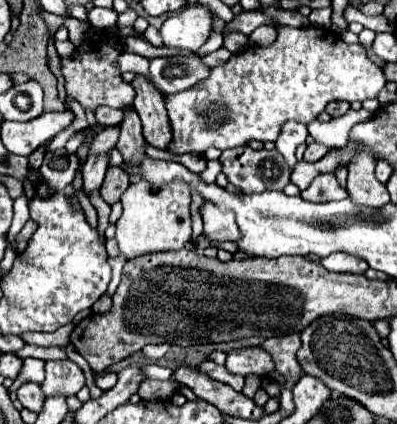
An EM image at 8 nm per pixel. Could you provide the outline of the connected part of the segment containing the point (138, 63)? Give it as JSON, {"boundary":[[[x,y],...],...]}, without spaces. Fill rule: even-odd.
{"boundary":[[[123,53],[117,61],[119,69],[121,71],[133,71],[133,73],[139,73],[139,75],[145,75],[147,79],[157,88],[160,93],[163,93],[152,81],[151,75],[149,75],[149,69],[147,69],[147,59],[143,59],[141,55],[135,55],[135,53]]]}

